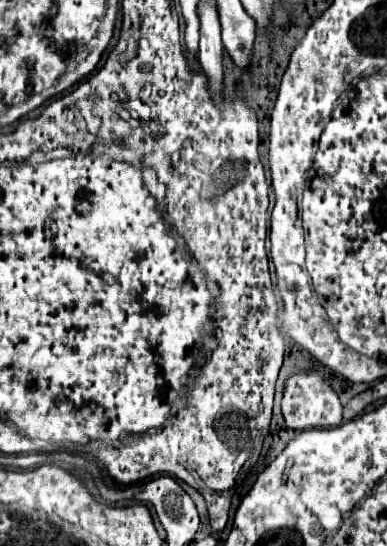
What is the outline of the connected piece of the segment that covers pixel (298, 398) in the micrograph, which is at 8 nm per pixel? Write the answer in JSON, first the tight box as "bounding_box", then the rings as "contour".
{"bounding_box":[282,369,342,429],"contour":[[[296,369],[284,383],[282,415],[290,429],[332,427],[342,421],[342,405],[334,389],[324,381],[324,377],[316,369]]]}

